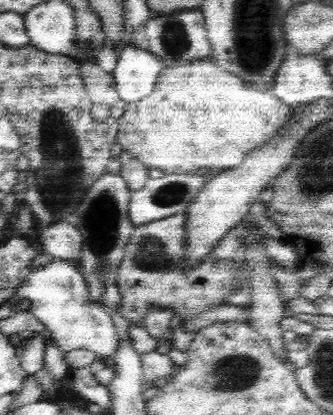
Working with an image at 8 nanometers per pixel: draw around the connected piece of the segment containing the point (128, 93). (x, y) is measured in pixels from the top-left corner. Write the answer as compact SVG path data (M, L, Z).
M144 44L125 47L118 55L112 75L120 100L128 105L150 96L164 69L160 58L148 52Z

